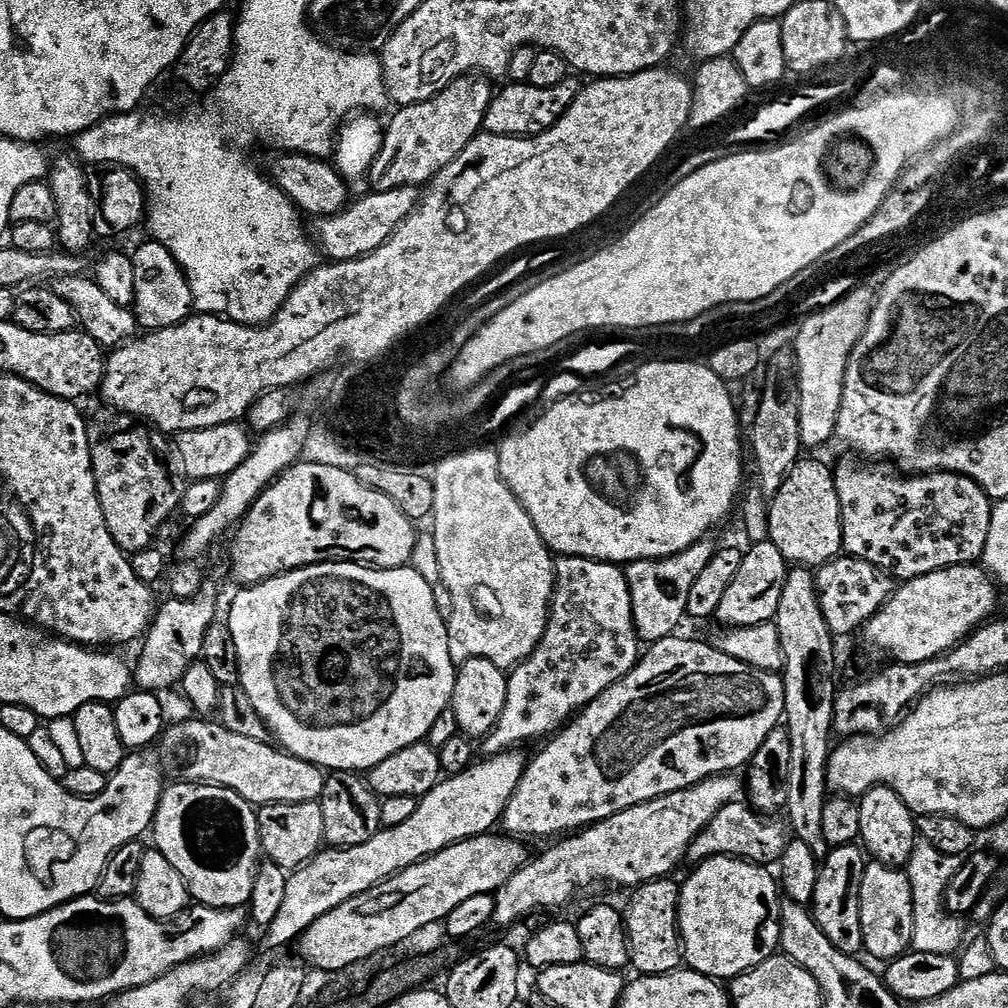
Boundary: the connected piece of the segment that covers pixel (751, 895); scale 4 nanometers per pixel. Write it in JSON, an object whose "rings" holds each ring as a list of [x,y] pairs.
{"rings":[[[712,856],[709,860],[699,861],[693,868],[696,869],[689,874],[688,881],[683,881],[680,889],[680,938],[684,941],[684,959],[687,967],[701,972],[702,975],[711,976],[716,981],[728,982],[744,972],[749,972],[751,968],[757,968],[762,962],[769,960],[771,956],[777,955],[780,948],[780,902],[782,899],[777,877],[773,873],[771,876],[768,873],[771,871],[767,867],[734,856]]]}

